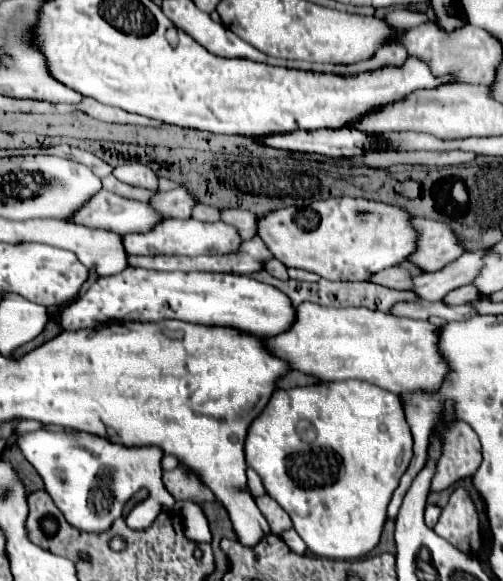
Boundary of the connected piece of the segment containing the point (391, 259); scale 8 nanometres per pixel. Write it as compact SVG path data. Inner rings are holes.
M329 198L313 202L311 206L301 210L295 206L275 210L259 220L257 234L263 238L273 256L281 260L287 268L303 268L327 280L353 280L353 282L367 280L371 274L377 274L385 268L399 266L417 250L419 240L419 232L413 226L413 216L405 208L365 198Z

